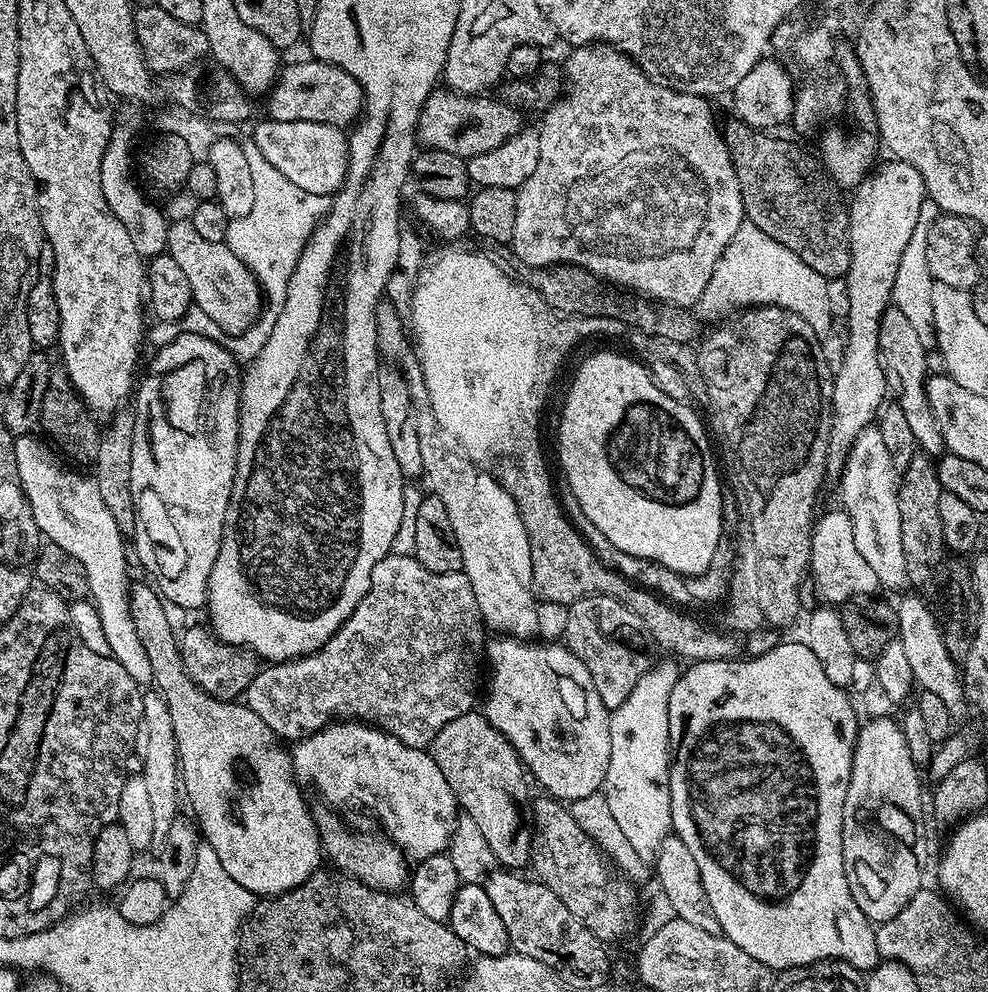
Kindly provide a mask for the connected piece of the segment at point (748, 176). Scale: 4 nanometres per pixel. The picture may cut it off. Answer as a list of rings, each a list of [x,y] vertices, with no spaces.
[[[735,118],[723,121],[722,131],[738,174],[738,190],[742,190],[747,223],[770,234],[774,242],[782,242],[786,250],[794,250],[810,270],[828,277],[829,281],[836,282],[847,276],[850,266],[848,214],[845,205],[836,201],[836,192],[831,187],[811,184],[792,165],[796,156],[791,146],[771,131],[751,128]]]

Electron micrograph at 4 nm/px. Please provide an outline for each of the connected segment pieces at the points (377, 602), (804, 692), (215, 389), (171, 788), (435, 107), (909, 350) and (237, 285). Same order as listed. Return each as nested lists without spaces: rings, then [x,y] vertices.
[[[389,554],[383,556],[374,566],[374,570],[370,574],[368,593],[364,595],[362,602],[358,602],[358,606],[350,614],[350,618],[346,618],[342,627],[317,652],[311,652],[310,655],[302,656],[299,660],[282,660],[261,667],[254,682],[250,682],[250,686],[244,691],[243,699],[248,708],[254,710],[254,714],[258,714],[258,718],[262,718],[262,722],[266,722],[266,726],[270,726],[270,730],[274,730],[274,734],[284,742],[304,740],[343,718],[357,722],[371,722],[373,725],[383,728],[385,732],[394,734],[394,738],[406,742],[406,746],[427,749],[434,742],[438,730],[442,730],[442,726],[446,726],[446,722],[454,722],[454,718],[473,711],[475,704],[472,703],[476,700],[476,683],[480,680],[480,660],[482,664],[482,657],[486,652],[484,632],[486,633],[484,619],[480,617],[478,602],[474,602],[474,590],[470,590],[470,582],[464,577],[463,571],[434,574],[430,570],[426,570],[426,566],[419,564],[413,555]]]
[[[781,642],[774,650],[763,652],[760,656],[689,663],[676,679],[670,694],[670,745],[675,746],[668,765],[672,832],[686,842],[694,863],[698,865],[710,910],[714,910],[714,918],[718,918],[722,935],[734,942],[734,946],[746,950],[750,958],[758,958],[758,962],[773,970],[812,966],[815,960],[824,960],[827,956],[832,960],[845,960],[852,968],[871,970],[882,959],[876,945],[876,928],[866,914],[858,910],[858,902],[854,902],[854,894],[850,894],[842,858],[842,810],[846,806],[846,790],[850,786],[858,731],[856,708],[844,692],[847,691],[841,685],[826,678],[826,670],[822,670],[818,658],[814,658],[814,650],[810,650],[807,643]]]
[[[185,332],[176,334],[153,358],[148,373],[145,376],[143,373],[134,392],[136,421],[130,454],[130,494],[136,511],[136,556],[141,566],[153,576],[155,587],[169,605],[203,609],[208,599],[210,570],[214,570],[222,546],[224,523],[236,477],[241,379],[241,365],[222,345],[210,338]]]
[[[148,688],[141,693],[141,696],[143,710],[142,714],[139,716],[139,722],[136,723],[133,757],[135,759],[138,758],[142,764],[140,775],[145,783],[146,791],[149,793],[149,801],[153,806],[154,838],[152,839],[152,848],[159,850],[164,846],[170,826],[180,812],[180,808],[178,808],[180,783],[177,746],[176,739],[174,738],[173,722],[170,719],[169,707],[166,706],[165,700],[161,698],[160,692],[157,692],[154,688]]]
[[[447,86],[433,88],[424,103],[420,124],[416,127],[419,143],[425,149],[449,151],[465,158],[486,154],[486,150],[502,146],[502,142],[520,132],[522,112],[519,107],[506,104],[499,98],[491,100],[490,97],[488,94],[453,92]]]
[[[890,306],[884,312],[882,322],[879,324],[879,358],[882,362],[883,374],[887,380],[889,393],[896,397],[896,403],[902,412],[915,436],[917,447],[925,454],[938,458],[945,453],[944,439],[930,410],[929,398],[925,392],[927,384],[928,350],[922,346],[914,326],[907,321],[906,314],[895,306]]]
[[[184,219],[178,221],[177,224],[176,221],[169,223],[166,252],[174,258],[174,262],[178,262],[178,267],[186,273],[186,278],[190,278],[193,305],[200,308],[202,314],[207,314],[213,322],[218,322],[222,331],[230,336],[241,336],[256,321],[262,311],[260,283],[256,280],[255,274],[228,249],[227,244],[209,242],[207,238],[201,238],[198,230],[194,230],[194,226]]]

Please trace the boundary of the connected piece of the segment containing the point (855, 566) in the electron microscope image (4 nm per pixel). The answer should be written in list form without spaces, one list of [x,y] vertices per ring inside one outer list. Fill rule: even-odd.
[[[842,510],[828,512],[819,517],[812,526],[812,545],[810,546],[810,584],[816,587],[823,603],[828,606],[840,606],[853,598],[868,598],[881,591],[878,574],[874,574],[862,558],[858,546],[854,546],[854,526]]]

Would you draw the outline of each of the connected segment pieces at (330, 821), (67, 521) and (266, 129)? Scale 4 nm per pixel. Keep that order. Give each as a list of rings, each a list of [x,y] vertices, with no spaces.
[[[328,812],[319,813],[318,827],[323,855],[327,859],[329,856],[339,871],[347,872],[349,876],[358,878],[362,883],[383,892],[399,892],[409,883],[409,861],[387,835],[363,836],[360,832],[351,832],[350,829],[340,825],[338,817],[331,816]]]
[[[36,434],[17,436],[14,442],[18,478],[30,502],[34,522],[38,522],[41,533],[51,543],[62,546],[66,554],[74,554],[74,558],[82,562],[88,575],[90,599],[96,605],[98,618],[102,618],[106,642],[110,642],[110,654],[126,669],[126,674],[134,678],[136,684],[151,685],[150,658],[146,658],[146,650],[142,650],[134,622],[126,618],[126,584],[124,588],[123,578],[112,576],[112,547],[118,541],[114,517],[110,515],[110,510],[106,510],[106,502],[102,502],[102,493],[98,491],[95,479],[91,475],[71,472],[67,468],[69,465],[43,442]]]
[[[261,120],[250,136],[251,143],[262,150],[262,158],[266,158],[266,162],[270,162],[270,166],[274,166],[282,178],[290,178],[290,182],[294,182],[298,190],[306,190],[306,194],[331,197],[340,191],[348,173],[348,138],[345,129],[322,122]]]

